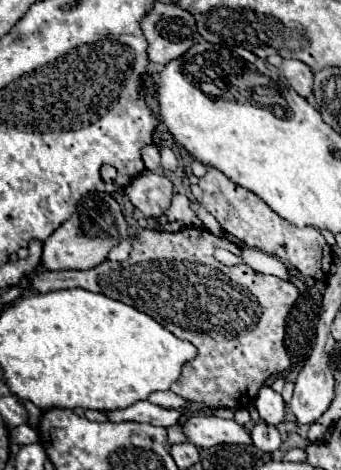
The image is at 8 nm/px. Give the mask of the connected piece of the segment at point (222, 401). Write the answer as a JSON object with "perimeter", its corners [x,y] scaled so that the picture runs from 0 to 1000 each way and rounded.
{"perimeter":[[[531,485],[525,494],[413,489],[390,511],[390,536],[367,557],[308,553],[267,574],[120,574],[97,583],[97,621],[167,613],[249,613],[396,651],[449,672],[513,715],[578,736],[584,757],[560,766],[501,830],[531,847],[625,868],[724,868],[789,800],[853,779],[830,732],[836,677],[877,621],[859,600],[748,579],[724,562],[648,562],[625,536],[660,528],[701,540],[701,523],[666,506],[625,502],[601,485]]]}

